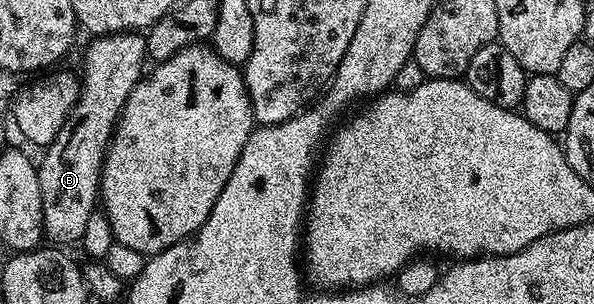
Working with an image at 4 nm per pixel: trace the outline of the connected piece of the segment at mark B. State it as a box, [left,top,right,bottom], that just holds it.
[37,32,147,246]

